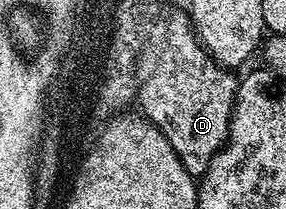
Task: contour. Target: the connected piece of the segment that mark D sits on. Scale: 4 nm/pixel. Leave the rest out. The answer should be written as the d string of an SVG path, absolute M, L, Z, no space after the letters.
M185 22L174 25L173 32L169 35L169 48L166 49L165 56L161 59L161 64L159 64L146 79L144 76L143 82L140 84L139 105L141 103L142 109L140 108L140 110L143 112L144 118L155 124L167 137L167 141L171 141L171 149L175 149L179 161L183 161L183 169L187 169L187 173L191 176L200 177L204 175L209 167L210 161L221 152L221 148L229 141L229 126L233 120L233 106L237 100L237 85L239 82L238 76L235 77L233 75L236 74L234 74L230 68L221 66L221 64L202 47L200 39L198 39L196 34L191 30L190 24Z

